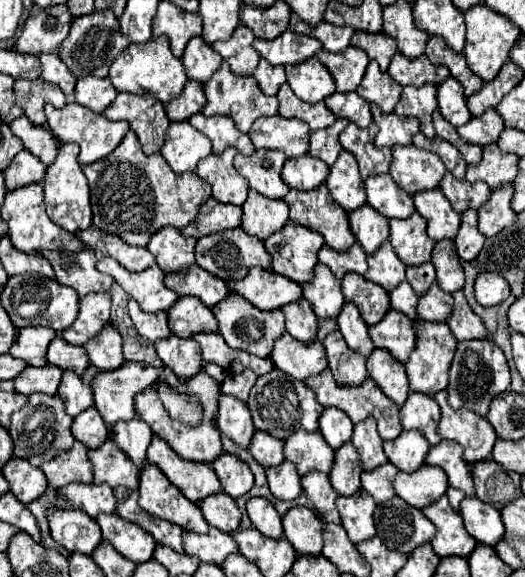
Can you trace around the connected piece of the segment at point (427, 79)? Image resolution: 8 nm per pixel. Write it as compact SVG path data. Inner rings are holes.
M395 54L389 70L393 80L397 80L401 86L423 86L423 84L441 84L445 78L449 78L449 70L447 66L435 66L429 62L427 56L421 58L405 58L403 54Z

